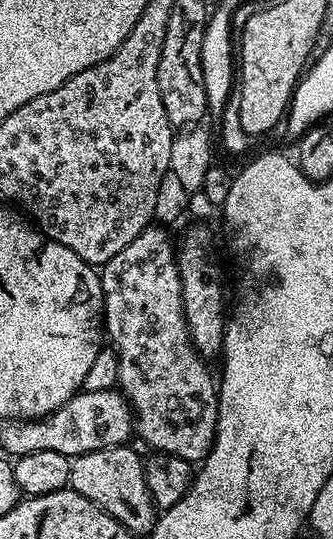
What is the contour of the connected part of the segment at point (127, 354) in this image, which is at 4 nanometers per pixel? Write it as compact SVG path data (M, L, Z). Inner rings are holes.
M150 224L146 226L143 232L139 232L139 236L135 236L135 240L131 240L131 244L127 244L127 248L123 248L123 252L119 252L115 256L111 256L111 260L100 267L101 276L101 295L105 301L103 307L103 330L111 341L112 349L117 351L117 359L119 360L119 372L117 373L117 386L125 399L129 402L129 407L133 409L133 417L135 419L135 430L147 445L153 446L154 451L171 454L174 458L182 458L184 462L190 464L200 464L205 461L205 457L209 455L209 449L213 446L213 438L217 435L217 392L218 383L215 381L215 374L205 367L206 359L197 353L197 348L193 344L193 339L189 337L189 326L185 322L185 305L183 304L183 292L181 291L181 273L177 267L177 252L175 249L175 238L168 234L169 230L161 224Z

